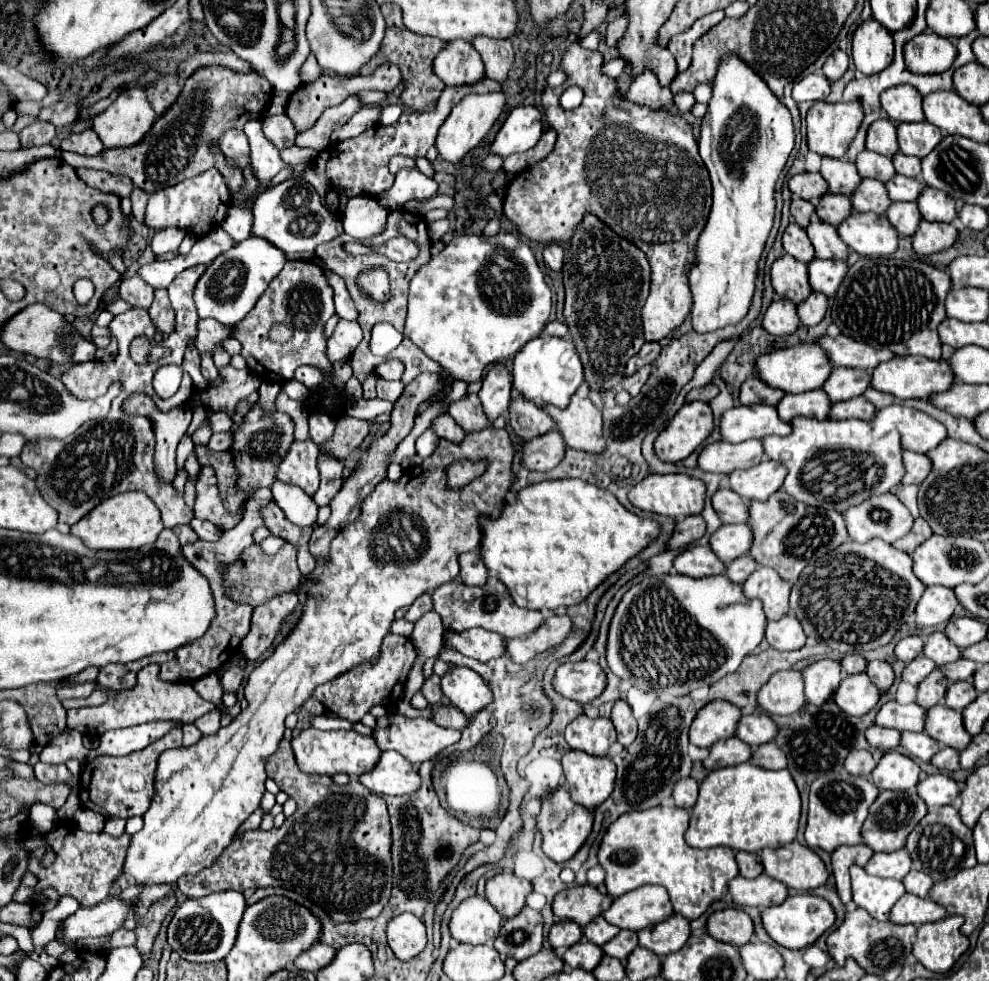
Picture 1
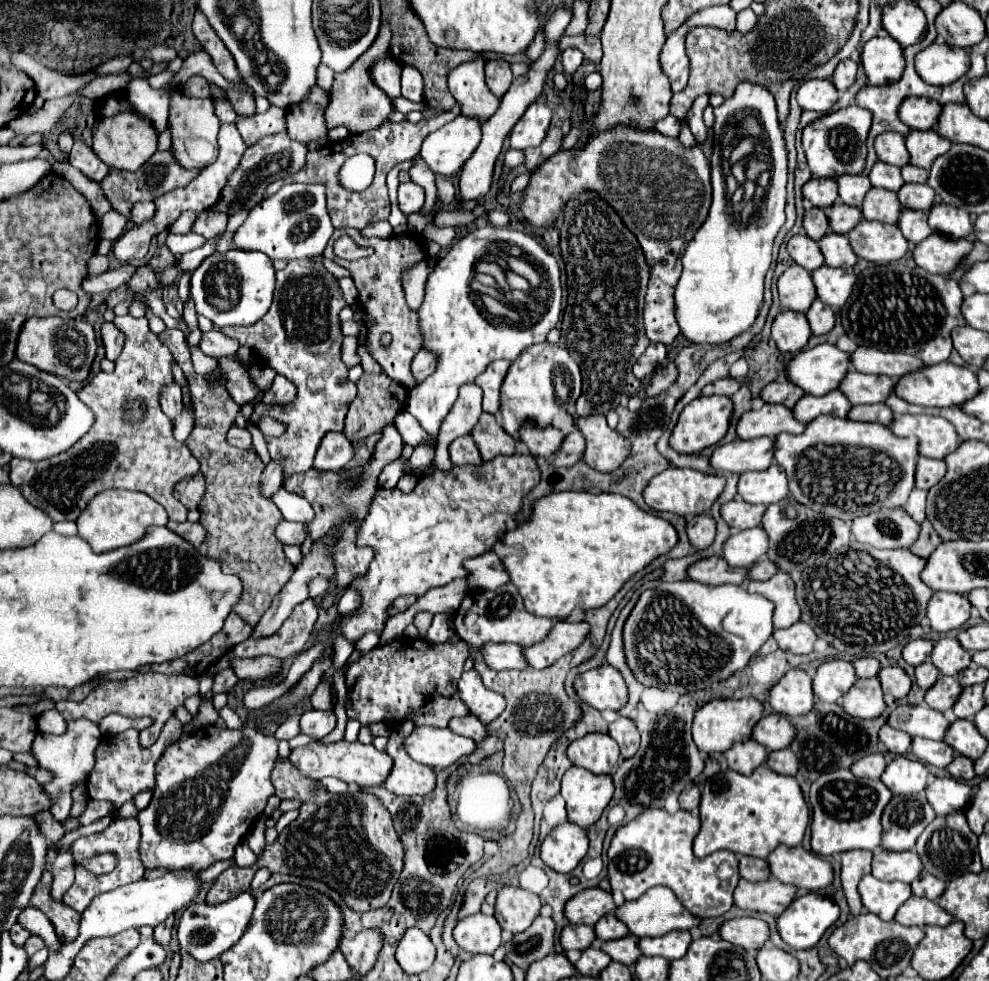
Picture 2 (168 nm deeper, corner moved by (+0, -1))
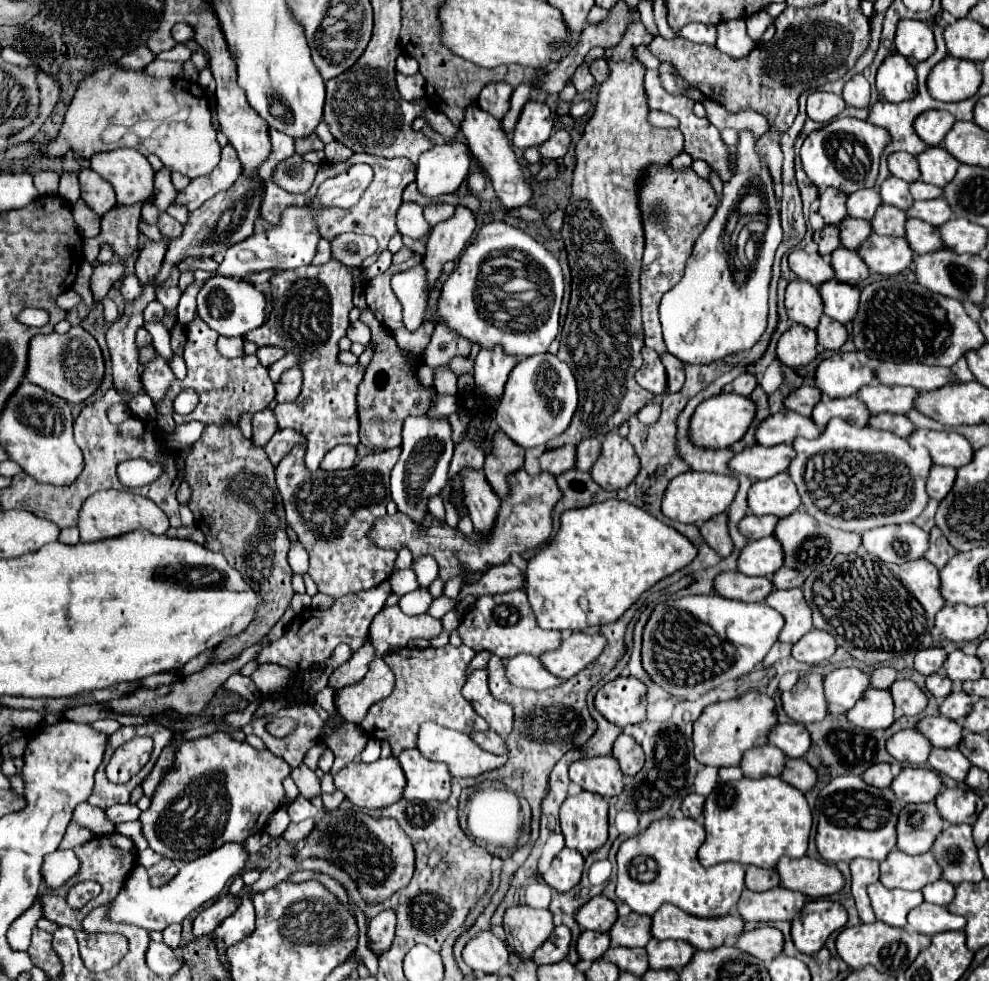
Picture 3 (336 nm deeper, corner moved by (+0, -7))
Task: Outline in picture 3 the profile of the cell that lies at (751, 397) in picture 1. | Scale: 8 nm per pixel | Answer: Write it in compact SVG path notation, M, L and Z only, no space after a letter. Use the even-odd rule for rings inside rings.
M802 386L786 398L784 406L788 410L794 410L794 412L802 414L802 416L810 416L816 402L820 402L820 400L822 400L822 392L816 386Z

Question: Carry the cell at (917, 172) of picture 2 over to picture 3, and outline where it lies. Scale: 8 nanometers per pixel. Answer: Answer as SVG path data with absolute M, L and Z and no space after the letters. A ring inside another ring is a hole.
M918 180L918 182L912 182L910 184L910 194L914 200L934 200L934 198L940 198L942 190L936 190L936 186L928 186L926 182Z

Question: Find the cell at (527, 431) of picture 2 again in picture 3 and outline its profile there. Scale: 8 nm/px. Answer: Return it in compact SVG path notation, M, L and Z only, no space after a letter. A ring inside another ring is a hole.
M562 446L556 450L544 452L540 458L540 466L544 472L550 472L554 476L574 470L576 468L576 446Z

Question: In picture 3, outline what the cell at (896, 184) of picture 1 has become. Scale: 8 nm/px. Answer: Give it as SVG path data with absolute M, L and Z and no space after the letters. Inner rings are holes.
M936 198L932 202L914 202L912 210L908 210L910 218L920 218L932 226L942 226L948 220L954 218L950 206L944 202L944 198Z

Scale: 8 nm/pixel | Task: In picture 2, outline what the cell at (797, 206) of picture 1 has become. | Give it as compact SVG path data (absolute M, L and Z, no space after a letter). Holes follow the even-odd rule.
M810 208L804 212L804 232L812 238L812 240L820 240L826 232L828 232L828 218L824 214L824 210L820 208Z

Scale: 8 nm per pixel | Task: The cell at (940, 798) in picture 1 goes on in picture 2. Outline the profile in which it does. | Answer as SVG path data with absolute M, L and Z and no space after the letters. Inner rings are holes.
M934 778L926 786L926 798L938 816L958 812L972 800L972 788L954 778Z

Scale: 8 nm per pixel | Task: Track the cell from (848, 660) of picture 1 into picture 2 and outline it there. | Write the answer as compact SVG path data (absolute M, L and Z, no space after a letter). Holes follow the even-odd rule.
M872 656L856 658L852 664L854 664L854 670L856 670L856 676L858 678L872 678L880 670L880 662L876 658L872 658Z

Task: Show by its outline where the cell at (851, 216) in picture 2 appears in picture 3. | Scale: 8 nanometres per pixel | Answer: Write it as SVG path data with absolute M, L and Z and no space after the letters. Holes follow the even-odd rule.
M846 218L842 224L840 224L840 240L842 240L842 246L848 248L848 250L858 250L872 234L872 226L870 222L864 222L860 218Z

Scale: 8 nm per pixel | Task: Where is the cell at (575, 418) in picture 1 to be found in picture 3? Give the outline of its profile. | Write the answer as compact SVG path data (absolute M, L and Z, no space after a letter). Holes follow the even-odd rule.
M610 432L604 440L602 456L592 468L592 478L604 490L626 488L640 472L640 460L630 442L616 432Z

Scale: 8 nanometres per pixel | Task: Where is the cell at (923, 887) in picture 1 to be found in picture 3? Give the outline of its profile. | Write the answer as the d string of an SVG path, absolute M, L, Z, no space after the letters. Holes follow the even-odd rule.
M938 880L934 884L928 884L924 890L924 900L930 902L930 904L940 904L940 906L946 906L952 902L954 898L954 886L946 880Z

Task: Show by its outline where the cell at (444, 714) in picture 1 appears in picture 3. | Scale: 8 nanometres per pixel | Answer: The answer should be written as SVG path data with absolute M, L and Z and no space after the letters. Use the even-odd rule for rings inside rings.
M492 730L470 734L470 738L472 738L474 742L478 742L480 748L484 748L486 752L492 752L492 754L506 754L506 752L508 752L504 738L500 738L500 736L498 736L496 732L492 732Z

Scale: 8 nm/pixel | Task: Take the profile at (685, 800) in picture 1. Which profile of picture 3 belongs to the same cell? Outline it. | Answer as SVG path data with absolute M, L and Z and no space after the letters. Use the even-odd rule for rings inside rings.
M688 794L684 800L682 800L682 812L686 818L702 818L702 812L704 812L704 796L700 794Z

